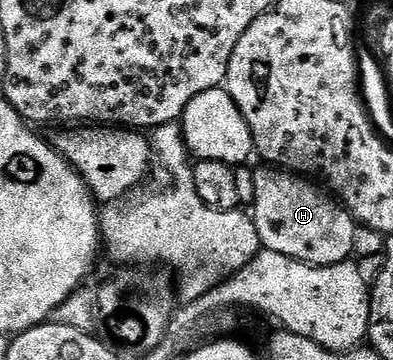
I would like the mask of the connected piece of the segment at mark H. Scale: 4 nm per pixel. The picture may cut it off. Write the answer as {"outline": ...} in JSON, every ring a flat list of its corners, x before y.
{"outline":[[278,168,263,169,267,170,254,171,256,198,249,210,255,219,262,249,281,252,281,256,308,262,311,266,348,261,355,250,355,219,314,181]]}

